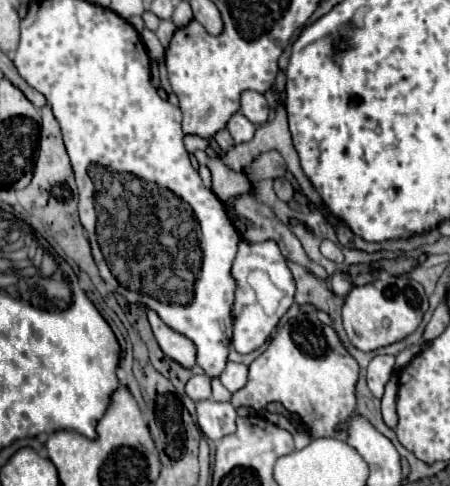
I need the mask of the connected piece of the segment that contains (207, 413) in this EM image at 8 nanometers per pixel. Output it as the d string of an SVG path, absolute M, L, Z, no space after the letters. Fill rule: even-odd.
M201 400L197 402L197 424L201 432L211 440L221 440L235 432L235 408L229 402Z

